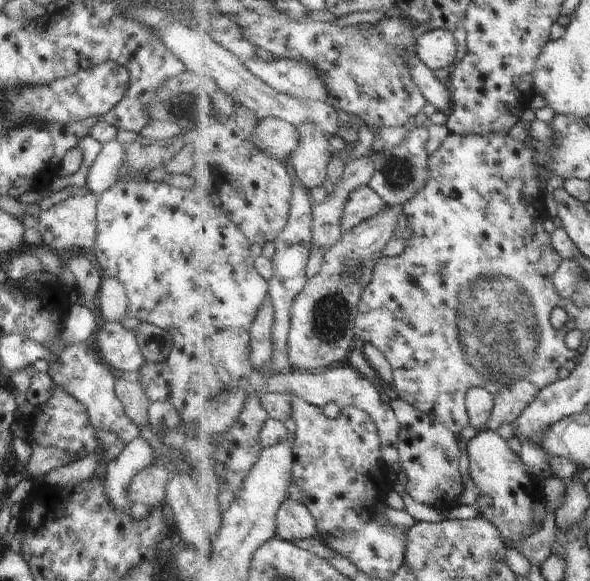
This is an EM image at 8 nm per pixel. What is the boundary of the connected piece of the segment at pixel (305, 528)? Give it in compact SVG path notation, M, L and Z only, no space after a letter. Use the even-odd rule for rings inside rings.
M287 498L277 515L277 536L284 540L318 537L315 516L304 503Z

